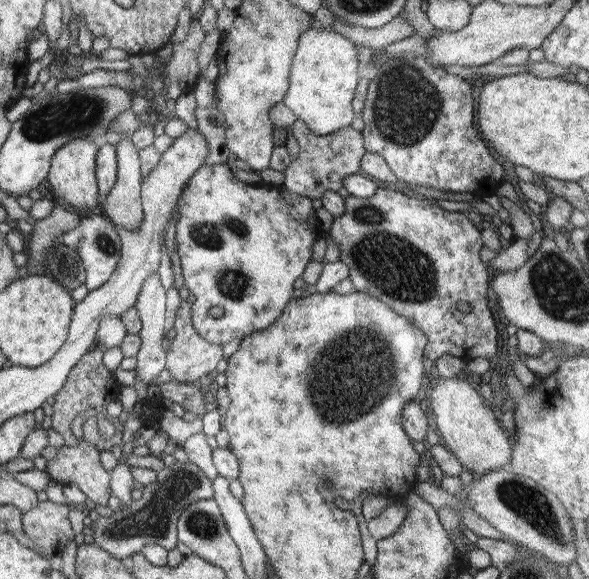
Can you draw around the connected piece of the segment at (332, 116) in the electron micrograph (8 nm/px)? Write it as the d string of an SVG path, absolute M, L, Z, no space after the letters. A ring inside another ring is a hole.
M310 27L299 37L282 103L315 136L350 127L355 116L351 100L358 78L356 57L357 46L332 30Z

